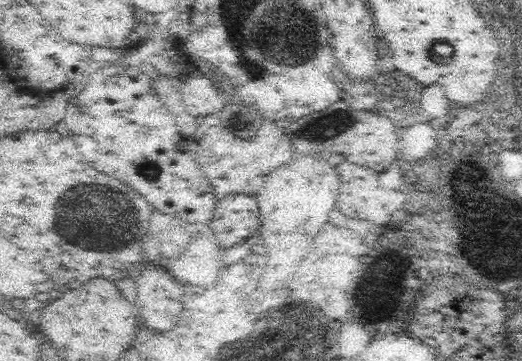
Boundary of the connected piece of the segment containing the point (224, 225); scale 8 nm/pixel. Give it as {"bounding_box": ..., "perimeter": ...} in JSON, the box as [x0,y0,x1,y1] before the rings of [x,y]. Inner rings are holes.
{"bounding_box":[208,192,259,253],"perimeter":[[[242,192],[216,201],[212,218],[208,222],[208,226],[214,231],[216,245],[222,249],[227,249],[230,253],[237,252],[239,246],[259,229],[258,205],[254,197],[254,195],[247,195]]]}

